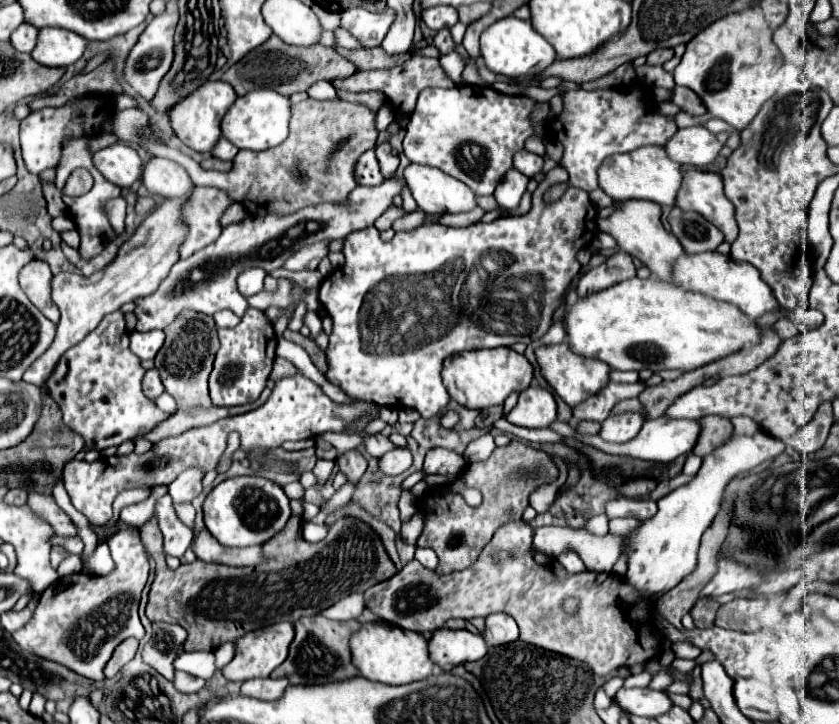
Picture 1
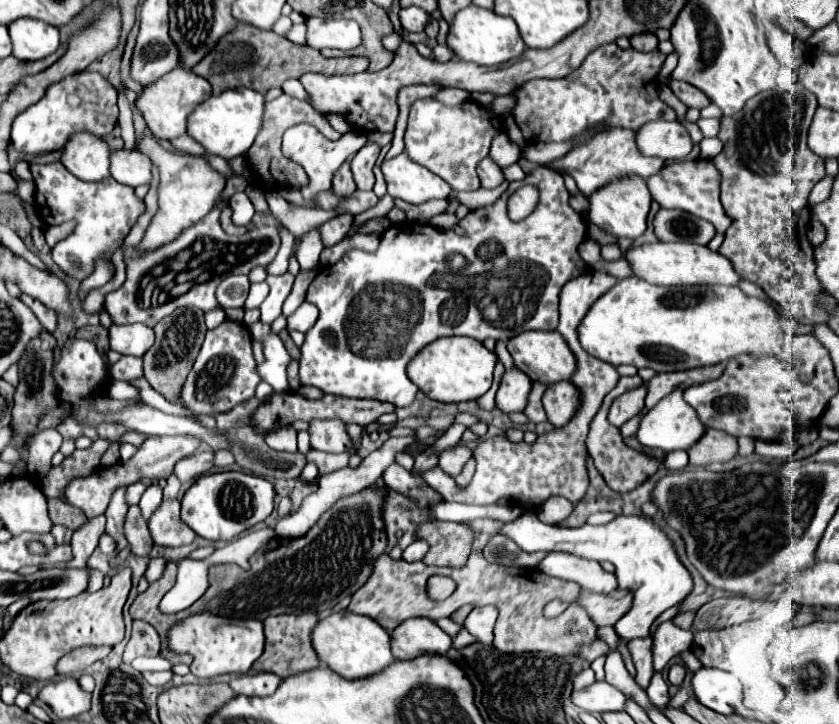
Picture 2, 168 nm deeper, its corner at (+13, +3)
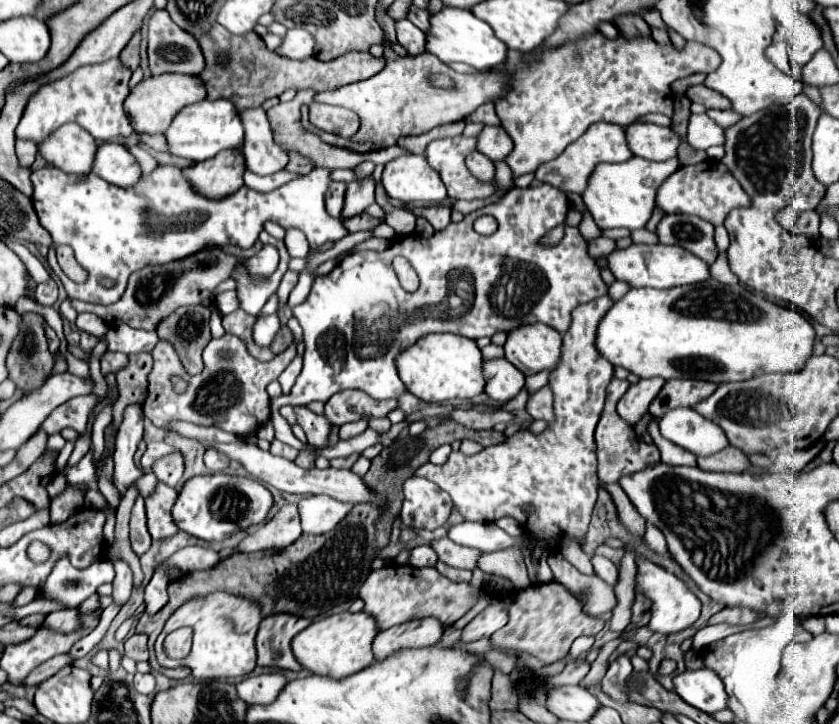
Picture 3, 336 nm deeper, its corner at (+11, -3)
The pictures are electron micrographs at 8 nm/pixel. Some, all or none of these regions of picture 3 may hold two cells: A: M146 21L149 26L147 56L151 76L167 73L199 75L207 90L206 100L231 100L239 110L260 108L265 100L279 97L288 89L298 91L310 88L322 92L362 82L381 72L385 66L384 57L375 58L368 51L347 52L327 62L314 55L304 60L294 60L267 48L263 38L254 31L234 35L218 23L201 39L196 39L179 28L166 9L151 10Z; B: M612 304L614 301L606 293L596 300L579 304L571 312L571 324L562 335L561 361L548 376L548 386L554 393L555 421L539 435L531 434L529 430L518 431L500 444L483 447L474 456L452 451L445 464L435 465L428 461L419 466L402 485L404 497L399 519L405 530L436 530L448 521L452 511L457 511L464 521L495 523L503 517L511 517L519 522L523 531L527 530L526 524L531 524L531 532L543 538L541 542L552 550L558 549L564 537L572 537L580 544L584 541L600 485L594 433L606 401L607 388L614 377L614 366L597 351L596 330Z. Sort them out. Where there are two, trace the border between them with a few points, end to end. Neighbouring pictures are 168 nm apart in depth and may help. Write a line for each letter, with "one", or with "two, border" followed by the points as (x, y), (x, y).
A: two, border (198, 39), (197, 43), (204, 60), (204, 67), (197, 74)
B: two, border (413, 475), (424, 477), (438, 485), (450, 498), (454, 510)

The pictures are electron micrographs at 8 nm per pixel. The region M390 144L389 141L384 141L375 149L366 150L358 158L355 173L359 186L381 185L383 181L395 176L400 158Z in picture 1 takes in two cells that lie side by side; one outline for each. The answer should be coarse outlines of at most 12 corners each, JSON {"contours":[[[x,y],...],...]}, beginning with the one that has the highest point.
{"contours":[[[389,141],[375,147],[385,180],[395,176],[400,164]],[[375,149],[358,158],[355,173],[359,186],[381,185],[385,174]]]}

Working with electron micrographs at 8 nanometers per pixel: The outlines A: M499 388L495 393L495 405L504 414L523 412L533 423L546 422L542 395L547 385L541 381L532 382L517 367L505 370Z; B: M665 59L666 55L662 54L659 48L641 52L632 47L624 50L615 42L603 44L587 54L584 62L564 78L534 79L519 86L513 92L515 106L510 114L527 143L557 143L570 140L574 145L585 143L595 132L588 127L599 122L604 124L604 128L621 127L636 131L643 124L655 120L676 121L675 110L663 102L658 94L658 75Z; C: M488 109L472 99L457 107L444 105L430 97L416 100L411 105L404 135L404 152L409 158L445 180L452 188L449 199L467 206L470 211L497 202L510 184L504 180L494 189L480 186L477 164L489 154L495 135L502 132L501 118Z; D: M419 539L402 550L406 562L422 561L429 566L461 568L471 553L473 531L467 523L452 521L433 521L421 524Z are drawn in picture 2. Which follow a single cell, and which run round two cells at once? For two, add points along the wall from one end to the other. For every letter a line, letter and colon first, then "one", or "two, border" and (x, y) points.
A: two, border (532, 382), (527, 397), (522, 411)
B: one
C: two, border (480, 187), (474, 190), (452, 190)
D: two, border (419, 538), (425, 540), (429, 546), (422, 561)

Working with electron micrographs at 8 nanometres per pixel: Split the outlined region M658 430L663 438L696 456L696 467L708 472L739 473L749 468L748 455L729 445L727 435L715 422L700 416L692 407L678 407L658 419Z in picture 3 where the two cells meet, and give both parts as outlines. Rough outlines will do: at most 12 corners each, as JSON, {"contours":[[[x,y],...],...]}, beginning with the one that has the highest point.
{"contours":[[[692,407],[657,421],[663,438],[696,457],[729,445]],[[731,445],[711,456],[696,457],[708,472],[739,473],[748,455]]]}

